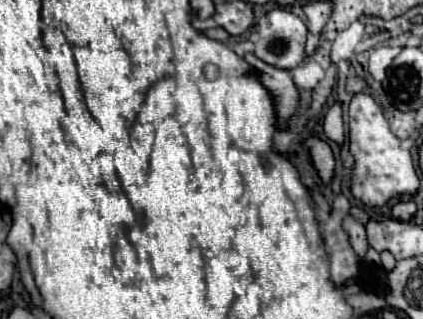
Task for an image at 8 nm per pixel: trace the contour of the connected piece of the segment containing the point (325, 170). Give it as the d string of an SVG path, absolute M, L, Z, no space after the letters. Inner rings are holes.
M309 138L307 146L311 150L311 158L315 168L319 170L319 176L323 182L329 182L333 176L333 168L335 168L335 160L333 160L333 152L327 146L327 142L319 140L319 138Z

